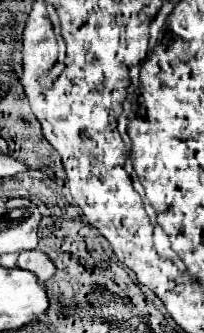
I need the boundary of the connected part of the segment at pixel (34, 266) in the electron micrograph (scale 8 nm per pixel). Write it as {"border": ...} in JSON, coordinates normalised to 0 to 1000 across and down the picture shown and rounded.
{"border":[[[201,751],[103,757],[83,799],[172,817],[191,829],[191,841],[211,841],[211,847],[230,847],[240,835],[260,835],[270,817],[279,817],[279,799],[260,793],[260,781],[221,757],[201,757]]]}

